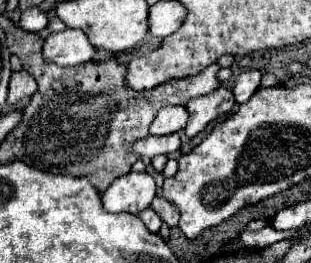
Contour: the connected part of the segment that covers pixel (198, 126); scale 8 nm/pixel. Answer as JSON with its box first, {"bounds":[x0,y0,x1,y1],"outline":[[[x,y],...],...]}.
{"bounds":[184,85,234,137],"outline":[[[218,85],[212,93],[196,97],[192,101],[188,101],[188,127],[184,129],[186,137],[194,137],[198,135],[210,121],[214,121],[220,115],[230,113],[230,109],[234,107],[234,93],[232,89],[226,89],[224,85]]]}

